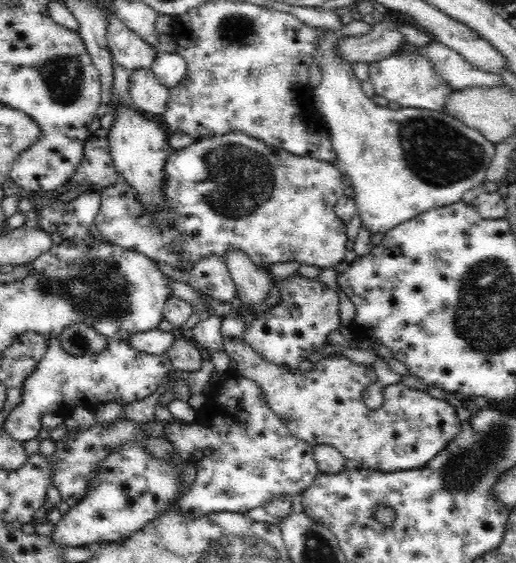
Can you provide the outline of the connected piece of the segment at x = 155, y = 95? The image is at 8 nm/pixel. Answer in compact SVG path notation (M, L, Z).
M151 68L132 70L128 82L129 100L135 109L155 115L165 110L169 90L159 82Z

